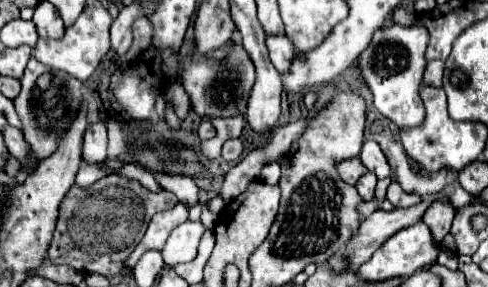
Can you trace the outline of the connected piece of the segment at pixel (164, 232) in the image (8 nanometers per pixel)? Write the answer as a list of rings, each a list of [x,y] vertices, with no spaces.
[[[177,202],[171,210],[165,210],[161,214],[155,214],[149,222],[149,228],[143,236],[143,240],[137,244],[133,254],[123,262],[125,268],[133,268],[137,260],[143,256],[147,250],[161,250],[171,234],[171,230],[179,224],[183,224],[189,218],[189,208],[185,202]]]

